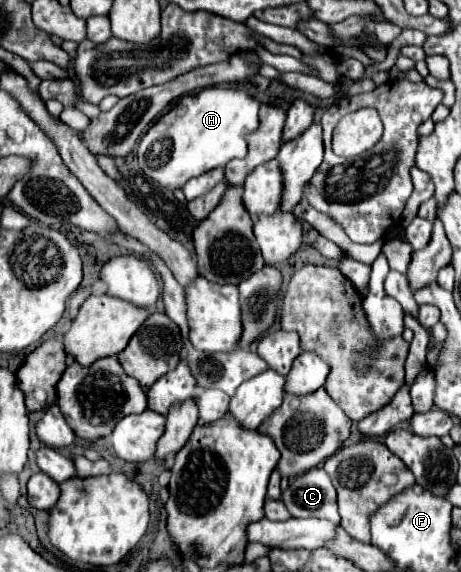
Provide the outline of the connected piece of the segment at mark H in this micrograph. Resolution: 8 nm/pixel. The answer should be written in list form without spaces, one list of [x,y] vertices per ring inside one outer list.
[[[205,87],[197,93],[185,95],[141,139],[137,151],[139,167],[163,187],[177,189],[191,177],[207,173],[215,167],[225,167],[231,159],[243,159],[247,153],[247,135],[259,127],[259,109],[261,101],[241,87]]]

